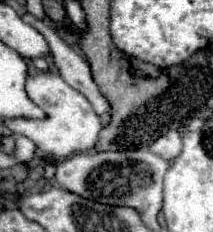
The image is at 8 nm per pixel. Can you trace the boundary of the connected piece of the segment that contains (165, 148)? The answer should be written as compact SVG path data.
M168 130L150 146L150 150L166 160L174 160L182 150L182 136L176 130Z

